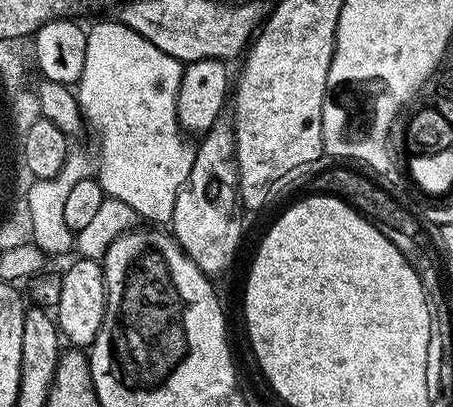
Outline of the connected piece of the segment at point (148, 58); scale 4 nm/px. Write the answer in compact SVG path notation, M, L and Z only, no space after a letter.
M118 19L111 21L103 21L100 25L95 25L91 30L86 30L87 46L85 47L85 71L81 71L81 79L77 83L77 96L79 99L79 109L83 112L83 119L86 128L95 132L95 137L99 140L99 173L104 194L113 195L122 203L127 203L144 222L147 223L167 223L170 222L173 215L173 203L177 203L177 191L181 191L181 187L185 183L185 179L189 179L189 171L193 167L193 159L195 158L195 145L187 142L184 134L179 128L179 120L177 119L177 91L181 87L181 79L185 68L184 62L173 59L173 55L165 55L165 51L161 51L161 47L153 47L153 43L149 43L149 39L145 39L141 35L137 35L137 31L133 31L129 27L122 25Z

